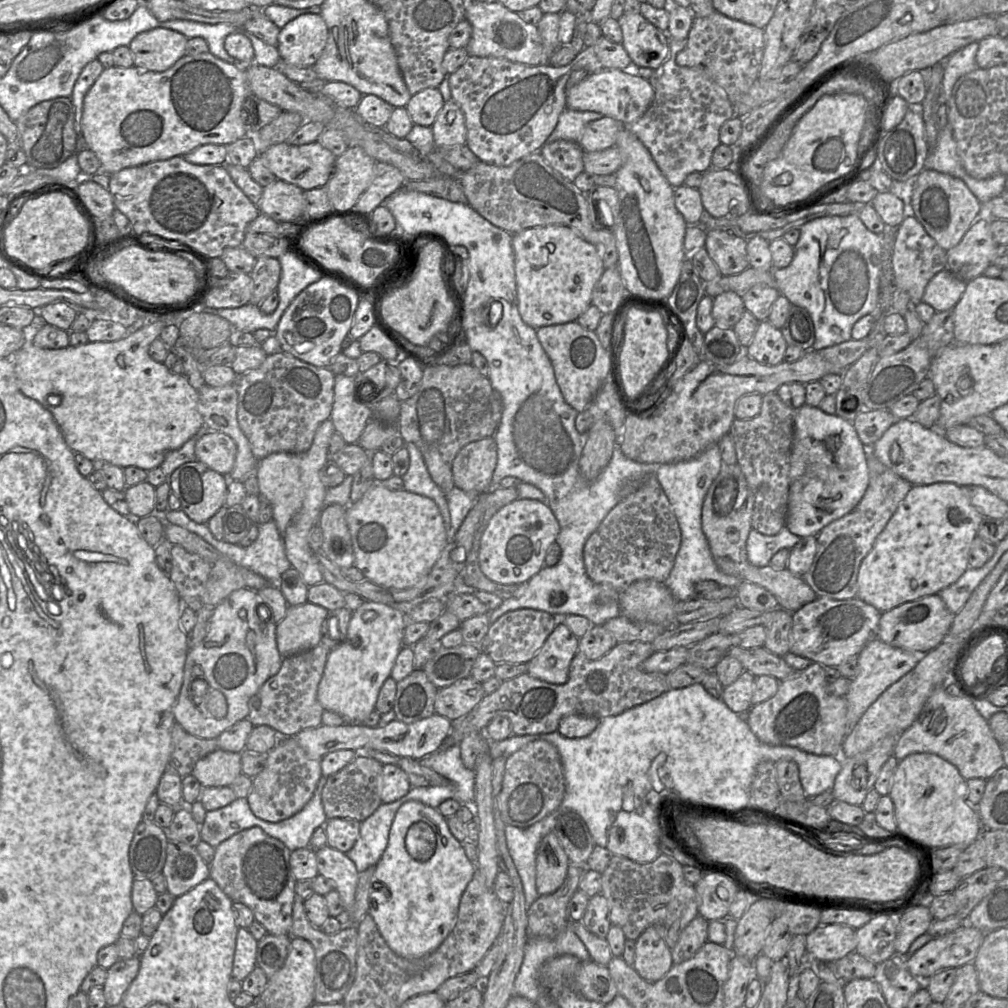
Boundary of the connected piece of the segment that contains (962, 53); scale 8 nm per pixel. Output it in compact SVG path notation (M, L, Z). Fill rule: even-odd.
M972 42L951 54L944 61L942 97L944 97L945 104L947 104L956 81L961 76L979 68L976 62L978 48L979 42Z

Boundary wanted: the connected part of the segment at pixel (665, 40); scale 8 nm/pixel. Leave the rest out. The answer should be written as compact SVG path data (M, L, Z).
M640 13L625 14L617 20L623 35L621 45L631 59L631 67L658 69L670 56L668 31L661 31Z

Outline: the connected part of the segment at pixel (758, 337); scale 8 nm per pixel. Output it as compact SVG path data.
M764 320L759 322L746 354L763 365L777 365L785 361L787 346L781 329Z

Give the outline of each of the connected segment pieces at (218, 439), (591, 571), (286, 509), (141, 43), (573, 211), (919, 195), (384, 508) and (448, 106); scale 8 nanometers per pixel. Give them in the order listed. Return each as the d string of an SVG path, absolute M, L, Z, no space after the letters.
M208 432L195 445L196 460L210 469L228 475L234 468L237 454L235 441L222 432Z
M656 476L617 503L583 547L588 577L618 592L631 583L652 579L664 583L673 568L681 543L681 530L670 502Z
M326 419L317 428L308 451L299 454L272 453L259 460L256 466L260 496L266 498L272 506L272 520L284 542L287 559L309 587L321 583L323 578L315 552L309 546L308 536L311 529L318 525L320 513L324 508L327 488L320 479L320 471L328 460L328 447L334 432L331 419Z
M154 28L139 33L129 44L134 66L148 71L163 72L186 55L188 38L167 28Z
M539 152L526 155L508 166L480 161L466 171L457 170L457 181L463 189L467 204L494 226L510 234L547 225L568 226L597 247L604 269L617 266L618 252L613 233L591 222L585 194L573 182L552 169Z
M924 168L913 180L912 214L945 251L956 246L973 222L984 215L984 206L959 178Z
M374 481L367 489L364 495L356 503L349 504L346 507L346 522L352 537L354 550L354 566L360 570L365 580L385 588L394 588L396 590L410 589L421 583L430 573L432 567L439 558L442 550L447 544L447 533L444 526L443 518L437 504L430 498L408 492L406 490L389 490L381 482Z
M453 100L444 103L431 128L436 147L466 144L464 114Z

